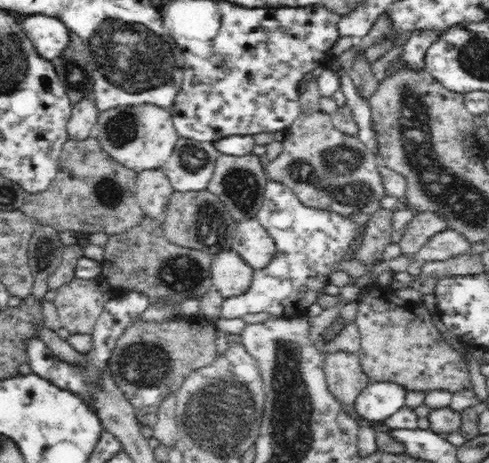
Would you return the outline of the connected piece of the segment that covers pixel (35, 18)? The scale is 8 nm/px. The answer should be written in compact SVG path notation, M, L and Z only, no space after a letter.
M34 14L20 23L33 48L46 60L54 61L69 43L70 30L57 18Z

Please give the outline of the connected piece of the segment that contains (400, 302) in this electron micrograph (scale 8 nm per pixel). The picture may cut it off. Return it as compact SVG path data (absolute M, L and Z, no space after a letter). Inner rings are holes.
M378 289L366 296L362 295L357 304L355 323L361 338L360 350L357 354L364 373L368 374L371 380L392 382L406 388L407 391L424 391L426 393L434 390L454 393L473 388L466 361L452 347L450 340L446 341L440 336L433 318L434 314L422 304L408 302L394 293L390 293L388 298L384 298L384 292L381 290L378 292Z

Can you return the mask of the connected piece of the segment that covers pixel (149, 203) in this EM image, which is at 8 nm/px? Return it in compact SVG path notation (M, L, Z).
M163 169L144 170L137 174L136 200L143 214L153 219L162 218L174 187Z

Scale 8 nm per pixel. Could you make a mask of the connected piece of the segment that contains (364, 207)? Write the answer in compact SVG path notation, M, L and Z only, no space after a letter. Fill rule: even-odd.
M315 80L307 83L306 91L300 94L302 114L284 131L286 140L282 141L283 152L275 160L265 161L265 172L269 181L288 186L299 198L299 201L308 208L326 210L342 215L349 214L376 214L380 208L380 200L386 196L383 178L379 175L379 162L376 155L366 149L366 146L357 136L348 136L334 127L331 114L320 112L320 98Z

